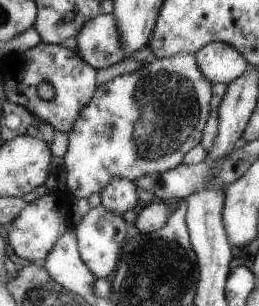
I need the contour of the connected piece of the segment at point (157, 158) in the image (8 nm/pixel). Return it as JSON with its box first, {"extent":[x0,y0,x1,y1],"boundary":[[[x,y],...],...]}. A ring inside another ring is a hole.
{"extent":[63,53,212,198],"boundary":[[[183,53],[154,59],[138,70],[121,74],[98,86],[68,132],[68,149],[63,157],[68,186],[66,194],[89,198],[93,193],[101,194],[113,177],[132,181],[181,164],[185,154],[202,140],[210,113],[212,86],[212,82],[200,72],[196,56]]]}

